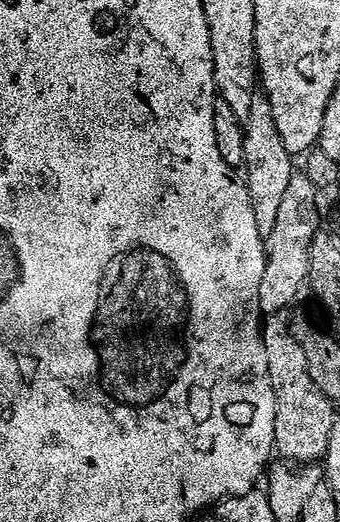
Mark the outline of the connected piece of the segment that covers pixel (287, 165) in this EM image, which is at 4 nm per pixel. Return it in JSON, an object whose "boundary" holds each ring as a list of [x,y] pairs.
{"boundary":[[[256,97],[250,103],[250,117],[245,120],[244,130],[244,182],[252,201],[252,213],[256,213],[256,225],[262,232],[268,233],[276,225],[280,201],[284,193],[288,193],[290,179],[296,173],[295,160],[288,149],[284,149],[284,140],[276,129],[276,121],[272,121],[272,109],[266,98]]]}

